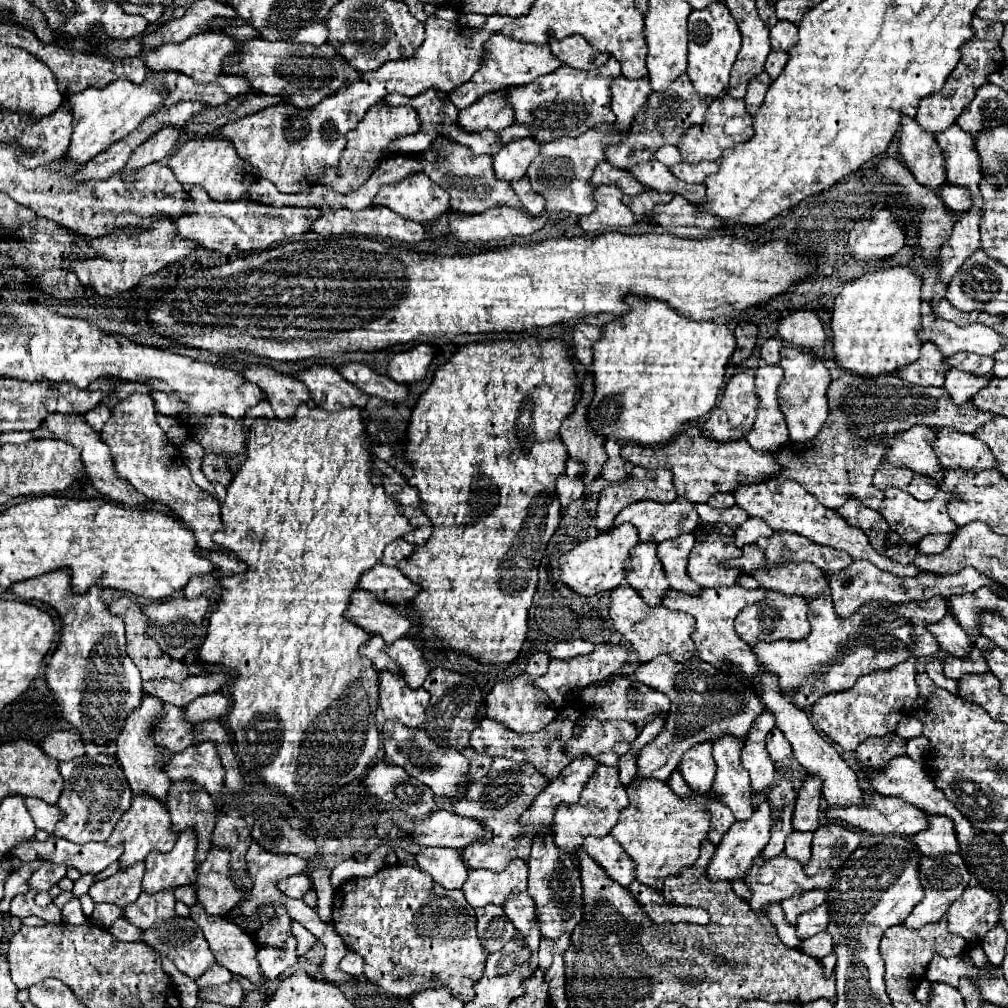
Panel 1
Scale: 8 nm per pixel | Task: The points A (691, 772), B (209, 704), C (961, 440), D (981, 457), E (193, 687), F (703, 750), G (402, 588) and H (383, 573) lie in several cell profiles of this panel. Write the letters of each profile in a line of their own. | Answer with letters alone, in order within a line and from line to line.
A F
B
C D
E
G H

